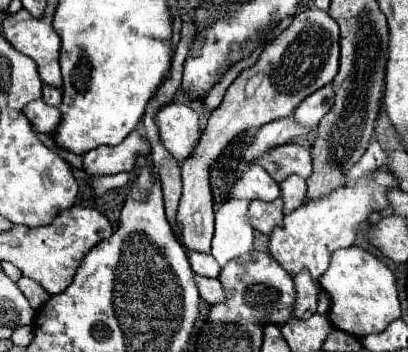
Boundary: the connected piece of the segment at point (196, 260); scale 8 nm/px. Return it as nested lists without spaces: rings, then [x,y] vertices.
[[[190,252],[190,264],[192,264],[192,270],[194,270],[198,276],[218,278],[218,274],[220,274],[220,266],[218,266],[218,262],[214,260],[212,254]]]

